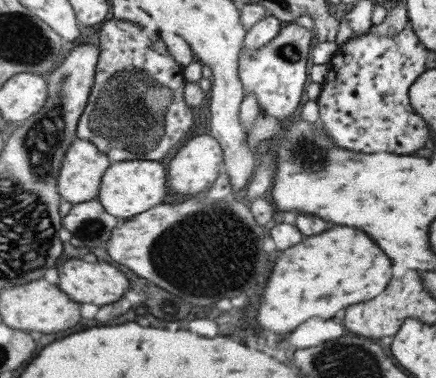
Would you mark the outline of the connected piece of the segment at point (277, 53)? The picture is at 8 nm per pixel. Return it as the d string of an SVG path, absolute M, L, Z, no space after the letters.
M295 22L282 24L279 32L264 46L254 51L241 51L240 57L240 77L247 94L255 95L262 111L265 115L275 117L279 122L289 121L295 117L295 111L299 107L299 99L305 87L305 59L307 59L307 51L309 45L313 41L314 29L302 27Z

